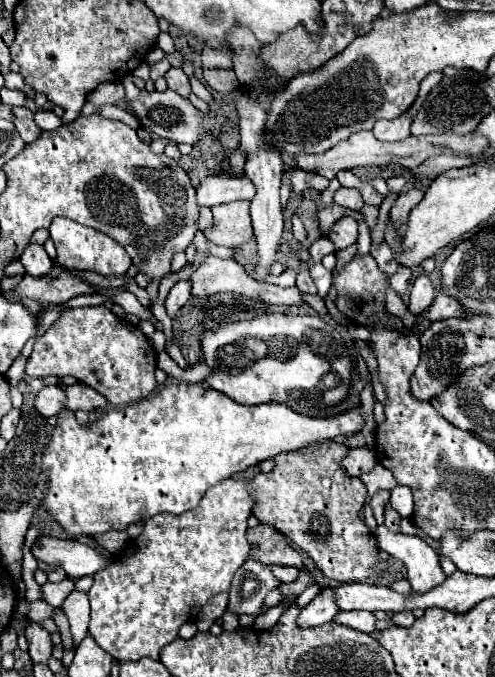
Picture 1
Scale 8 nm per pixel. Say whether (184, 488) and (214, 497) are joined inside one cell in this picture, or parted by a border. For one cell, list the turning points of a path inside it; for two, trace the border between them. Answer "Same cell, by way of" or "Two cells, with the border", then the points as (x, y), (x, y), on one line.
Two cells, with the border (171, 513), (181, 515), (190, 509), (194, 509), (210, 487), (217, 485), (220, 481), (232, 478)

